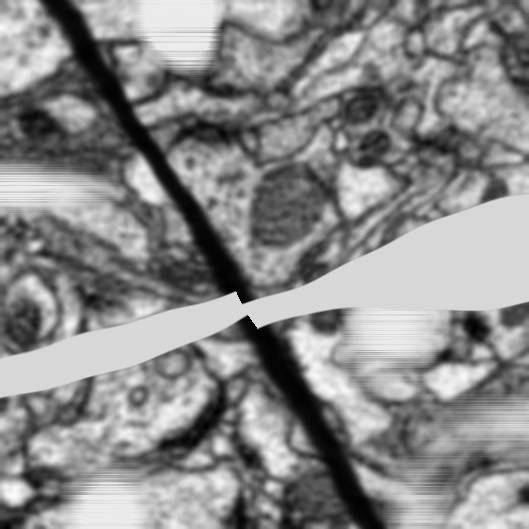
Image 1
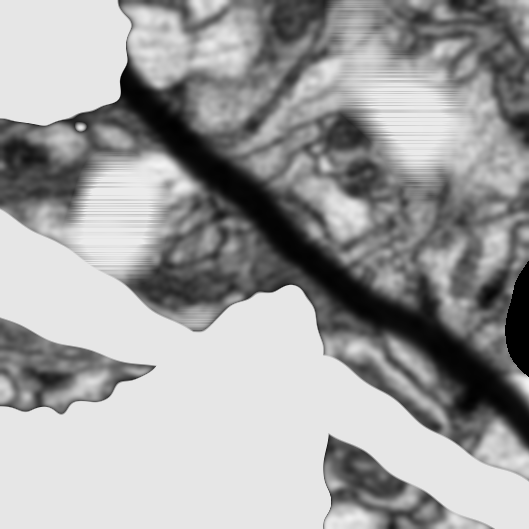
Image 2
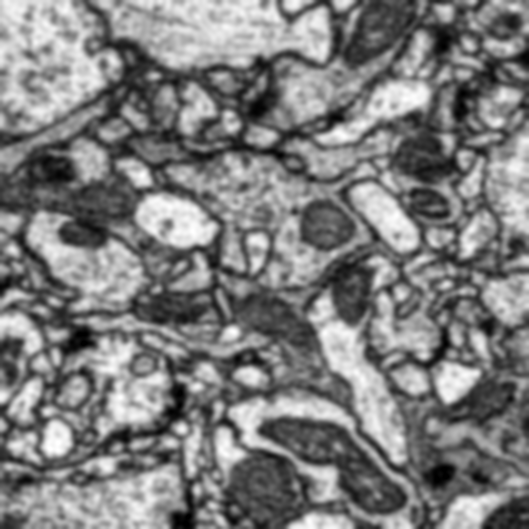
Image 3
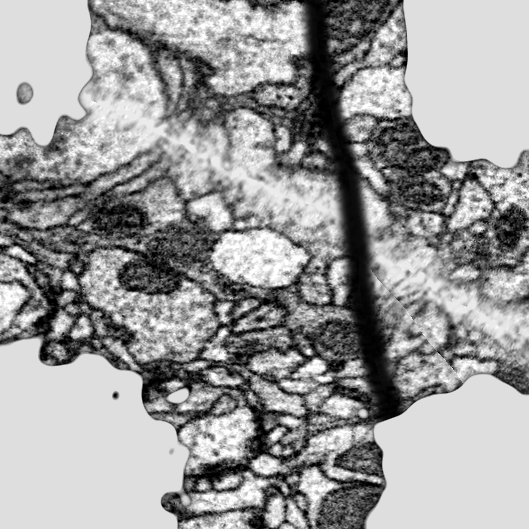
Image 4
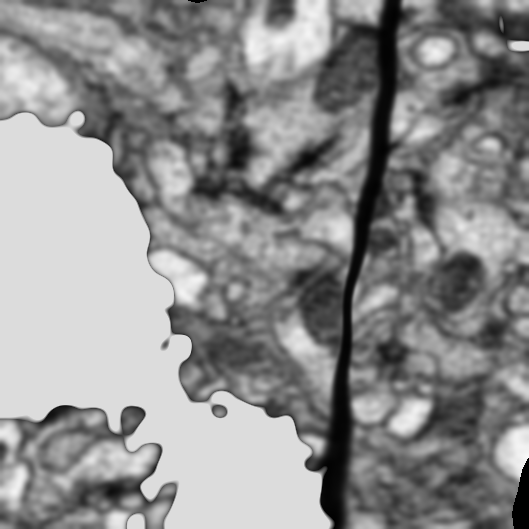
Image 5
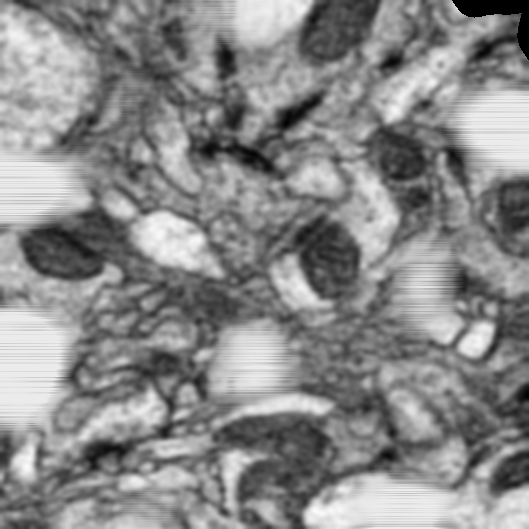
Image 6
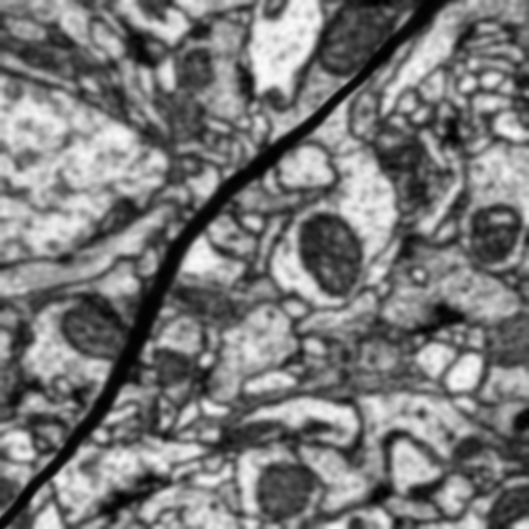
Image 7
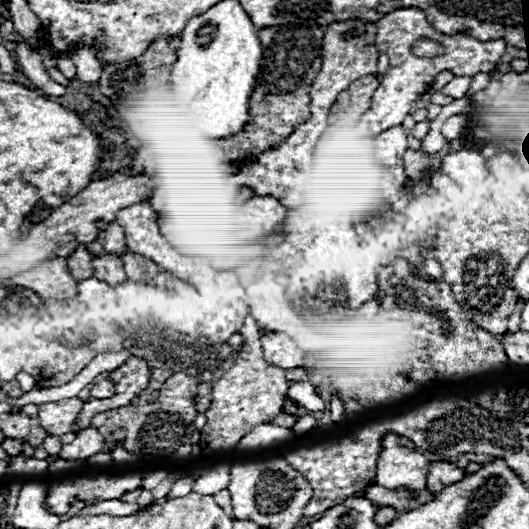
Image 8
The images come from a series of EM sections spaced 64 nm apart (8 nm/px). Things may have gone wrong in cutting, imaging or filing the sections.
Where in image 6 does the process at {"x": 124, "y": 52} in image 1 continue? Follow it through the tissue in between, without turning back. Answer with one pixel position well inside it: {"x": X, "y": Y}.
{"x": 165, "y": 128}

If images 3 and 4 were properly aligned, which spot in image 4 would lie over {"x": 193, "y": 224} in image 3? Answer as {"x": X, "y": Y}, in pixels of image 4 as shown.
{"x": 270, "y": 258}

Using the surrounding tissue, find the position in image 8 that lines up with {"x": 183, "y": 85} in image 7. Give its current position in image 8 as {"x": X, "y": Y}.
{"x": 108, "y": 108}

